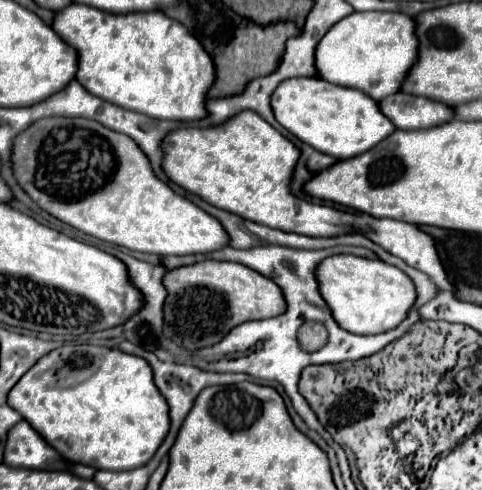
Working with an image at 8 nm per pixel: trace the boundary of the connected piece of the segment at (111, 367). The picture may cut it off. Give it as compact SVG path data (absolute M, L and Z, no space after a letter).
M61 346L53 352L49 352L47 356L43 356L9 392L9 406L15 408L17 412L21 412L21 416L69 462L81 462L87 466L93 466L97 470L101 468L109 468L109 470L129 470L129 468L139 468L141 464L147 464L155 452L159 450L161 442L165 440L167 432L169 432L169 404L167 400L161 396L159 388L153 384L153 372L149 368L149 364L145 364L145 360L141 360L139 356L131 356L125 354L121 350L111 350L111 348L103 348L103 346Z

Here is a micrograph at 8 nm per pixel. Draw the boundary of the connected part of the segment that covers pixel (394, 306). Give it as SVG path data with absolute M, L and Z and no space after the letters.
M349 254L331 256L319 264L317 280L321 282L321 294L325 296L337 324L353 334L381 334L397 328L417 300L413 280L399 268L381 260Z

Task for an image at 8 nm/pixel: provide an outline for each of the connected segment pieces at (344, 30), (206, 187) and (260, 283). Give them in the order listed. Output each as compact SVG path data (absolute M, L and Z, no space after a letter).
M353 12L353 16L335 24L333 32L317 46L321 78L339 86L357 88L377 102L399 92L419 54L415 30L415 18L403 12Z
M241 112L241 116L233 116L233 120L227 120L225 124L215 128L181 128L171 132L169 140L165 140L163 170L175 184L183 186L187 192L201 196L205 202L213 204L215 208L229 210L233 214L245 216L247 220L257 220L259 224L265 224L277 230L305 234L313 238L357 234L357 224L359 224L357 214L343 212L331 206L313 204L291 194L291 178L295 174L299 156L301 156L301 150L285 136L281 136L271 124L265 124L261 116L257 116L255 112Z
M203 260L193 266L169 270L165 286L169 296L165 302L163 332L175 344L189 350L215 344L237 324L267 320L285 312L285 296L281 288L271 278L237 262Z

